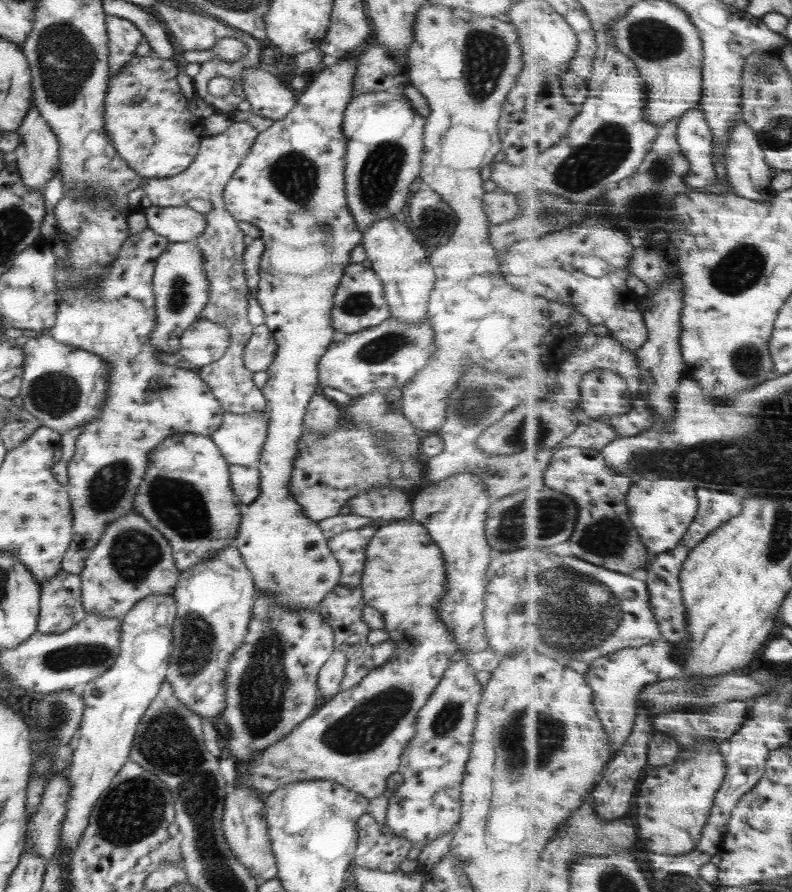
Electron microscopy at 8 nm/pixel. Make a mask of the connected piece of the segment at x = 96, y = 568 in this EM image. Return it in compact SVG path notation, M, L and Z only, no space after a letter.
M134 510L116 520L112 521L96 543L96 546L87 553L83 571L79 574L81 576L81 591L82 591L82 606L87 614L94 616L111 616L112 618L122 618L131 608L139 601L146 598L148 595L156 594L173 594L175 588L178 586L180 579L180 571L175 567L175 562L172 556L171 546L168 540L164 538L161 532L158 532L142 515L134 512Z

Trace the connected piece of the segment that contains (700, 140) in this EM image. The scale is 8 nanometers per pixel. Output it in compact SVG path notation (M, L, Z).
M693 108L681 117L678 129L683 155L692 163L691 173L686 182L699 192L707 192L709 186L716 184L718 172L714 167L715 140L712 127L702 108Z

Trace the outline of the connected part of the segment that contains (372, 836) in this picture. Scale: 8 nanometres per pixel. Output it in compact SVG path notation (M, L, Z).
M368 813L360 816L358 836L355 855L350 865L367 868L369 871L394 872L399 868L399 864L407 859L410 848L415 845L411 840L400 836L396 835L393 838L391 835L382 834L382 830L376 823L376 820Z

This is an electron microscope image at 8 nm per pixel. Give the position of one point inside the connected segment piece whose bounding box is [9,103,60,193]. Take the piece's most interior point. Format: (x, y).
(37, 156)

